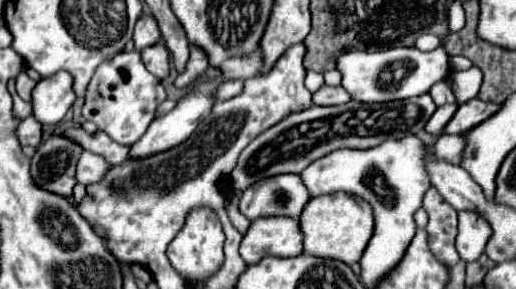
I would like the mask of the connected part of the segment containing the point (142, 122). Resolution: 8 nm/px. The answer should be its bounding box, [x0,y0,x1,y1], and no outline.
[82,52,166,146]

